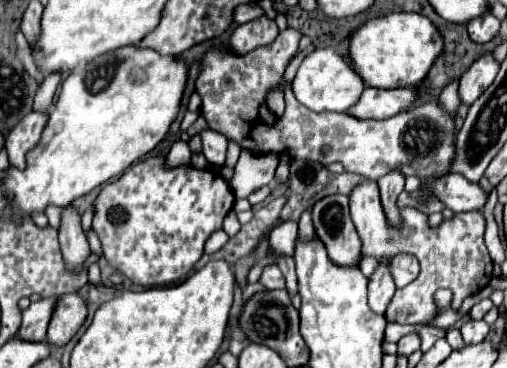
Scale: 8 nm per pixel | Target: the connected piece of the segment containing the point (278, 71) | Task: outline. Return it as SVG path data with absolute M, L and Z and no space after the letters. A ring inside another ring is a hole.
M288 27L272 45L260 47L244 57L224 47L208 51L200 77L196 79L196 91L202 97L202 115L208 125L240 143L252 155L282 153L288 147L292 157L314 159L322 165L340 161L346 171L374 181L390 173L390 169L398 169L406 177L416 175L422 183L420 201L426 201L432 195L432 179L448 175L452 169L452 157L456 157L456 113L448 113L436 99L382 121L362 121L346 113L312 113L296 101L292 87L286 87L286 113L282 119L276 119L266 105L266 93L280 83L290 59L298 51L300 37L296 29Z

